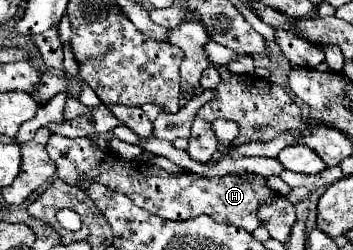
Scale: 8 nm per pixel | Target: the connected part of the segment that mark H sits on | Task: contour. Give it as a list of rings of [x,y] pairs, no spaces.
[[[52,135],[46,143],[46,151],[50,159],[56,163],[58,177],[68,183],[76,185],[80,175],[88,175],[96,183],[106,185],[112,191],[124,193],[134,201],[134,205],[146,209],[152,215],[182,221],[198,215],[208,215],[218,223],[228,223],[246,229],[252,233],[258,225],[258,207],[264,203],[272,203],[276,193],[266,185],[266,179],[256,173],[240,173],[240,175],[224,175],[224,177],[212,177],[202,179],[194,173],[182,173],[172,175],[164,169],[144,161],[134,159],[126,161],[118,153],[104,153],[100,151],[88,137],[86,139],[70,139],[64,135]]]

